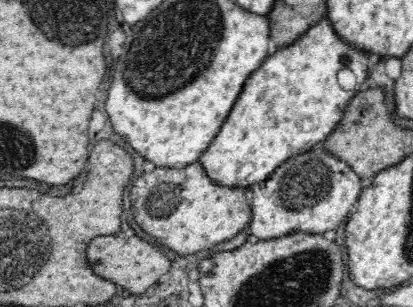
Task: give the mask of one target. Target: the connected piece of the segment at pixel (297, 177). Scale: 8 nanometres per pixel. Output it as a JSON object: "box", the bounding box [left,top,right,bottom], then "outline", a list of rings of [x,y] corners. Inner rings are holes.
{"box":[250,143,362,241],"outline":[[[320,143],[310,151],[284,161],[266,181],[250,187],[250,233],[262,241],[298,231],[323,235],[326,231],[338,229],[338,225],[349,217],[362,190],[362,181],[357,173],[323,149]]]}

